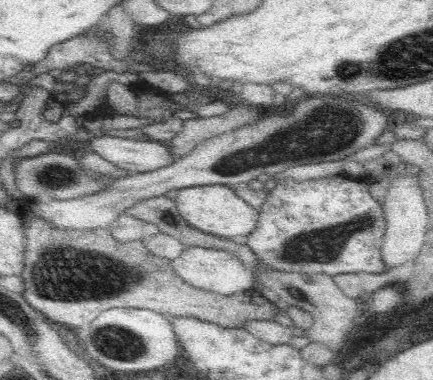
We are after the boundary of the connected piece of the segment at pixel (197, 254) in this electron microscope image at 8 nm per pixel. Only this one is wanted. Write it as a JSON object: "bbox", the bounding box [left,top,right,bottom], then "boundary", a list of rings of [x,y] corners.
{"bbox":[171,246,255,296],"boundary":[[[202,246],[184,247],[179,258],[171,262],[173,270],[179,278],[183,278],[187,284],[197,286],[201,290],[209,290],[217,294],[229,296],[243,290],[253,288],[255,280],[241,259],[227,250],[205,248]]]}

